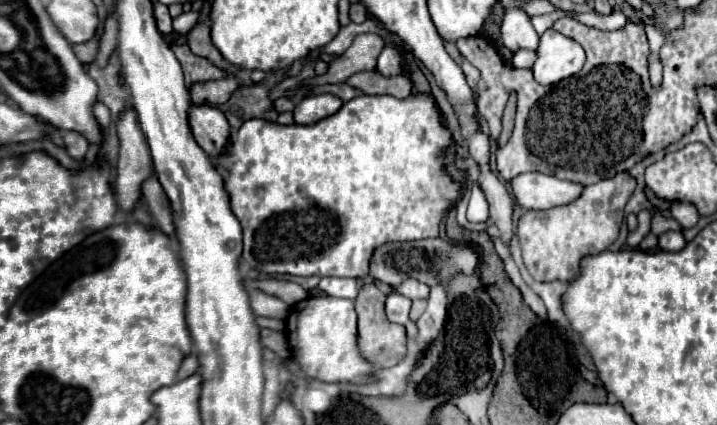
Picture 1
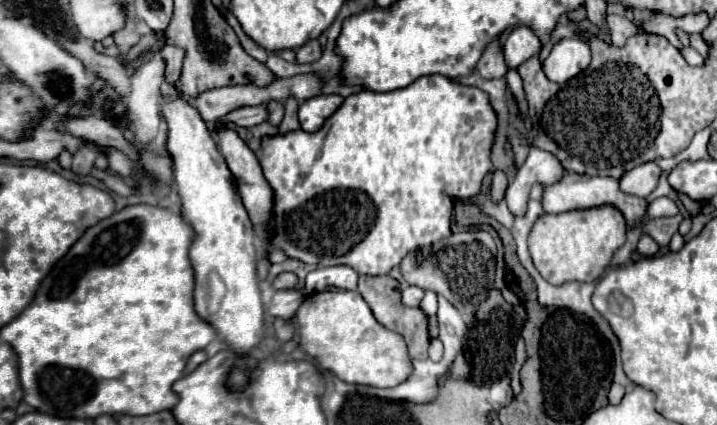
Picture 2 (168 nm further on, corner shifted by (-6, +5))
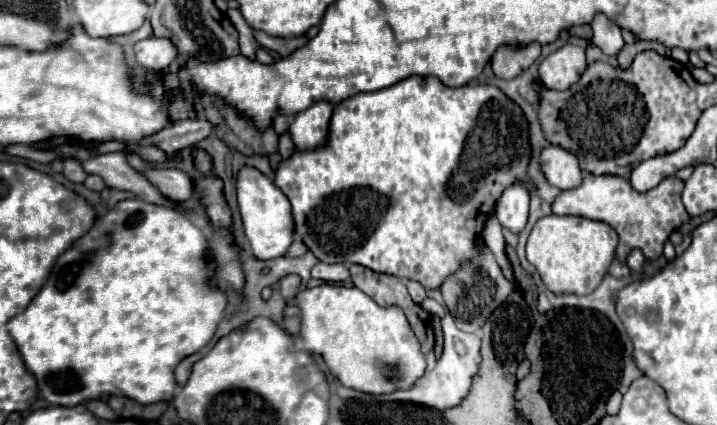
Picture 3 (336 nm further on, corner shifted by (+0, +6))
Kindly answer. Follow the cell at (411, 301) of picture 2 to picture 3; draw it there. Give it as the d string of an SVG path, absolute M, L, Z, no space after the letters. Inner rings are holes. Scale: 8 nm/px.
M409 280L409 282L407 282L407 290L409 290L413 302L417 302L417 304L421 304L421 302L427 298L425 288L423 288L419 282L415 282L415 280Z

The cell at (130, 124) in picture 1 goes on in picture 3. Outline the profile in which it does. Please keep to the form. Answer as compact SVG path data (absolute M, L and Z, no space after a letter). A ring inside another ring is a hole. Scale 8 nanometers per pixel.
M149 36L135 44L135 56L137 56L137 64L143 70L159 72L171 66L171 62L177 58L177 48L167 38Z

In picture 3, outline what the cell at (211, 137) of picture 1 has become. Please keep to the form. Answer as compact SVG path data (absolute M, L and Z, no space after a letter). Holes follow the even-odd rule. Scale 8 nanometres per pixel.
M243 168L237 178L237 200L239 200L239 212L243 218L245 236L251 244L253 256L259 260L271 260L277 256L285 256L293 242L293 226L291 220L291 204L287 196L255 168Z

